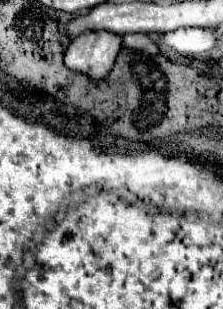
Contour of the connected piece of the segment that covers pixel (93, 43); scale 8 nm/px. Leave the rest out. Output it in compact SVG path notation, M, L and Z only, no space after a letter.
M84 32L64 52L64 64L74 72L82 72L90 76L92 80L104 80L110 74L110 68L114 66L114 60L120 52L120 44L122 44L122 38L112 32Z

